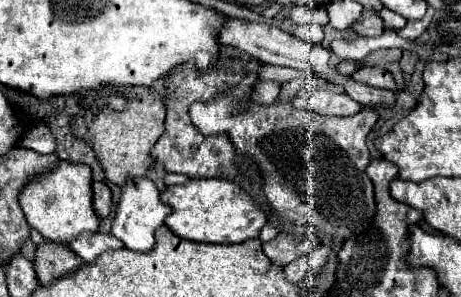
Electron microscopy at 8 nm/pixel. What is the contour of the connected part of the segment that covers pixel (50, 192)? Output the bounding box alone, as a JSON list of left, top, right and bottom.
[19,161,99,243]

